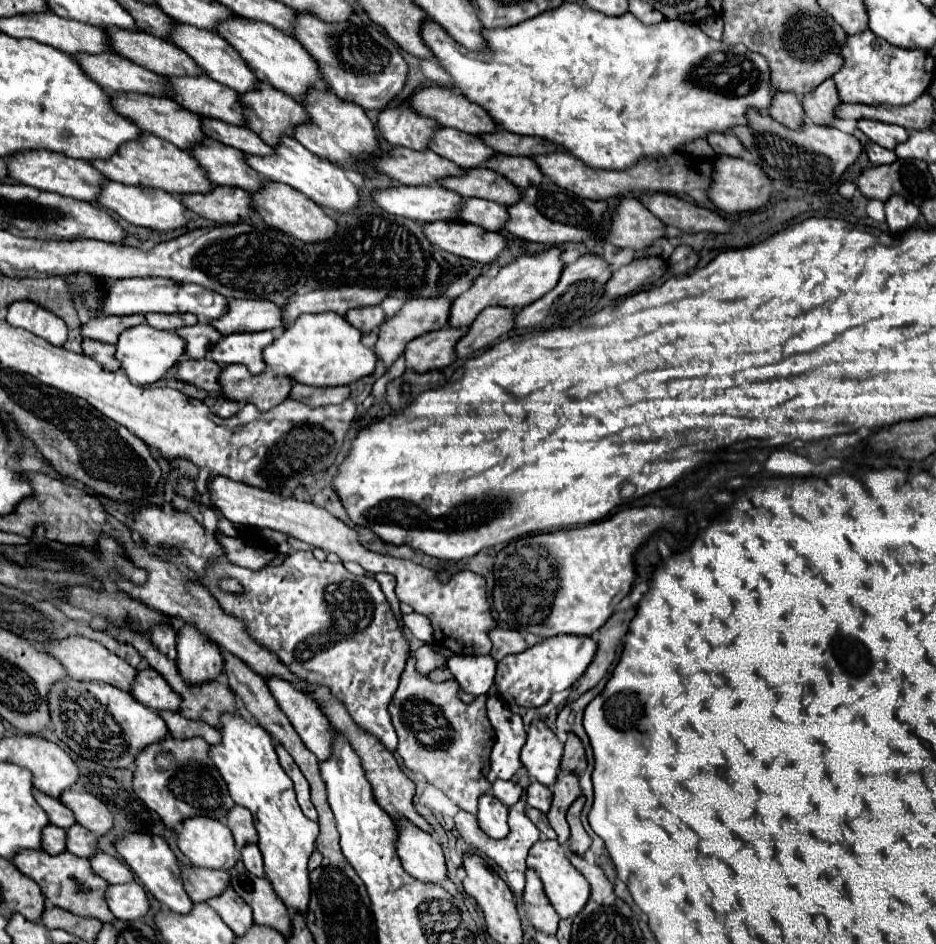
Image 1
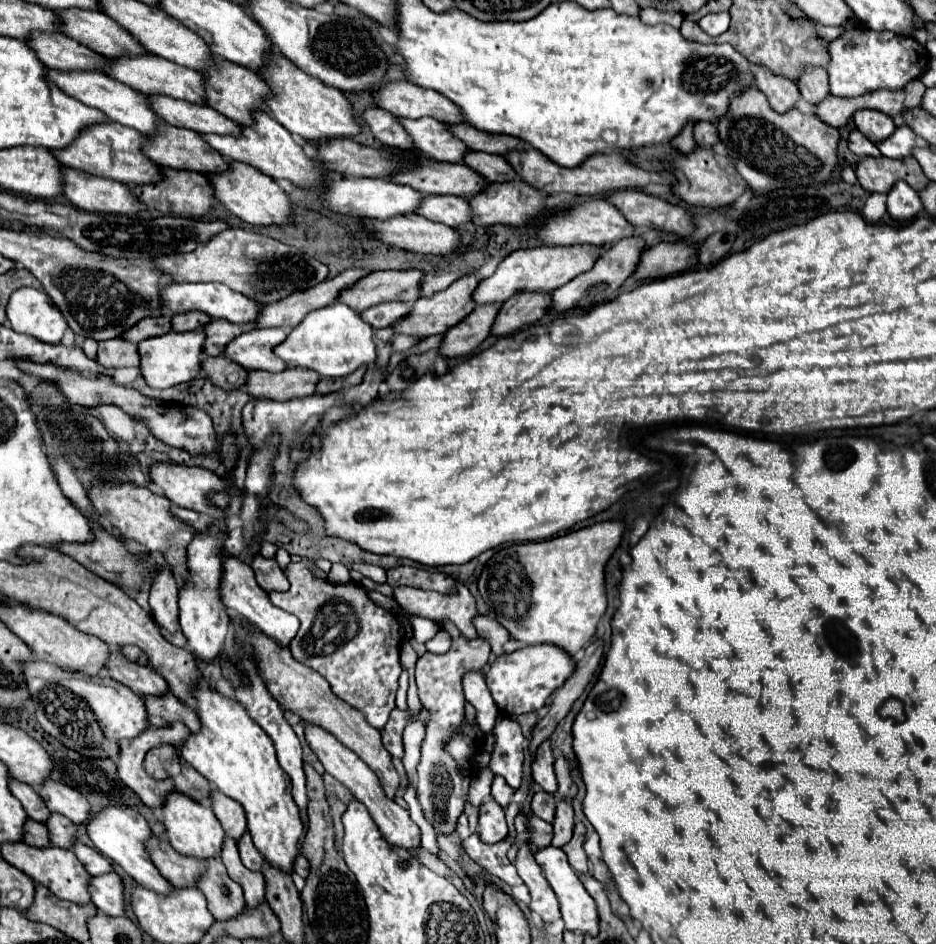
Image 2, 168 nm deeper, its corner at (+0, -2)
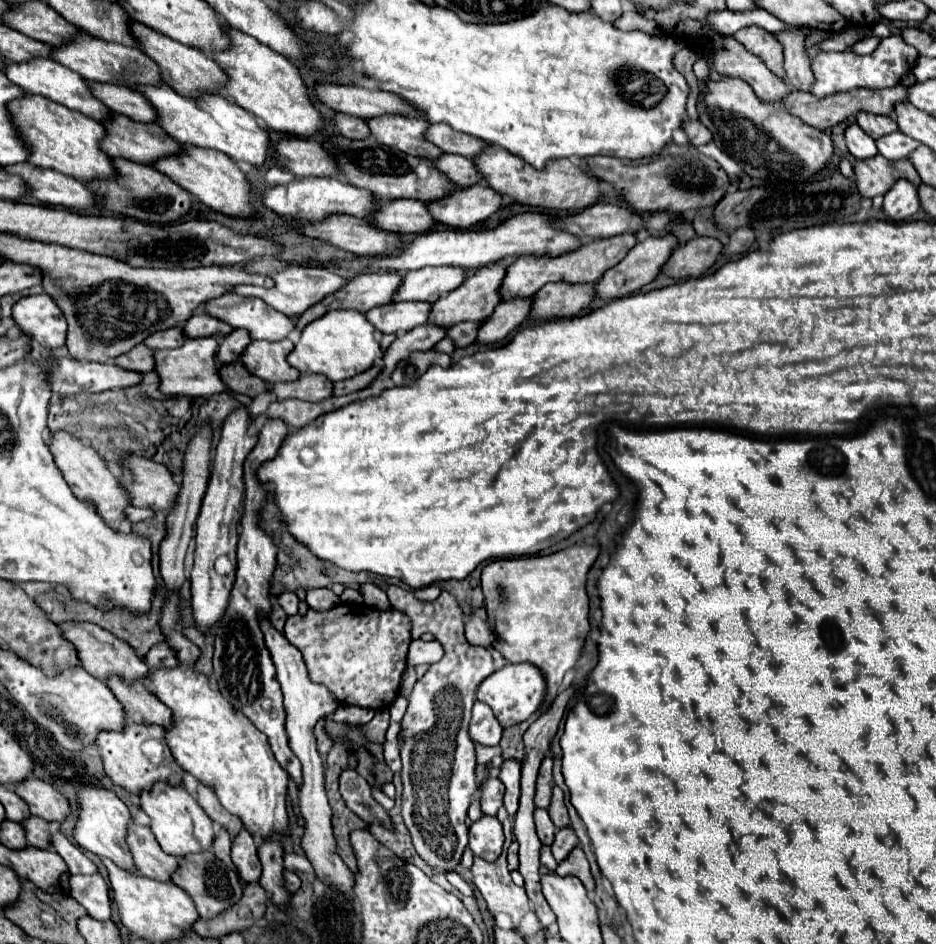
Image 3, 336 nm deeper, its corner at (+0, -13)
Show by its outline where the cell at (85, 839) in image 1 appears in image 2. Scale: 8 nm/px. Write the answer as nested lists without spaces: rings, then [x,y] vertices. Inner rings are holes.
[[[52,813],[48,817],[48,821],[44,823],[46,829],[48,829],[48,837],[50,837],[50,843],[56,845],[56,847],[64,847],[64,849],[70,849],[72,843],[74,843],[74,823],[58,813]]]

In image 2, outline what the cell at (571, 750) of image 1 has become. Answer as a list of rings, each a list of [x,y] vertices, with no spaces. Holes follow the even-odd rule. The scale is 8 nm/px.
[[[556,757],[554,771],[556,771],[556,779],[558,779],[558,791],[556,791],[556,795],[560,799],[566,799],[574,783],[572,783],[572,775],[570,775],[570,769],[568,769],[568,763],[566,763],[564,757]]]

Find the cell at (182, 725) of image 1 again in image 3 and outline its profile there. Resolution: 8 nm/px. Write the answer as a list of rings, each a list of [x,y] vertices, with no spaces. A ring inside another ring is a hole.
[[[112,676],[106,686],[122,702],[126,710],[126,722],[158,724],[164,728],[170,728],[170,724],[174,724],[174,716],[170,714],[166,704],[162,704],[154,694],[150,694],[150,690],[146,690],[142,682],[134,682],[128,686],[116,676]]]

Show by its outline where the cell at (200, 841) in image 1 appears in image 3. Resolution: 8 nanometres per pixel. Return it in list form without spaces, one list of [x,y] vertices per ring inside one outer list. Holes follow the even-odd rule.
[[[164,782],[154,784],[152,792],[140,794],[140,808],[150,816],[150,828],[166,854],[182,858],[186,854],[210,850],[210,844],[216,836],[214,822],[182,786],[170,786]]]

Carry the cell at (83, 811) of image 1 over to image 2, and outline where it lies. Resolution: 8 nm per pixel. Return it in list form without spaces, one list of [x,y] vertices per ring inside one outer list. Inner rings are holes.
[[[46,779],[42,785],[38,785],[38,795],[42,797],[42,801],[50,809],[50,813],[60,813],[60,815],[68,817],[72,823],[88,821],[90,805],[88,805],[86,797],[82,797],[82,793],[78,793],[76,789],[70,789],[64,783]]]

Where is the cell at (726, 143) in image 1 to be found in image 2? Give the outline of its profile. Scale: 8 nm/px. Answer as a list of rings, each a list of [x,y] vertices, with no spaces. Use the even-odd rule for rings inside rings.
[[[698,121],[694,125],[694,141],[698,145],[706,145],[706,147],[712,147],[716,141],[718,141],[718,133],[716,133],[716,125],[710,123],[710,121]]]

